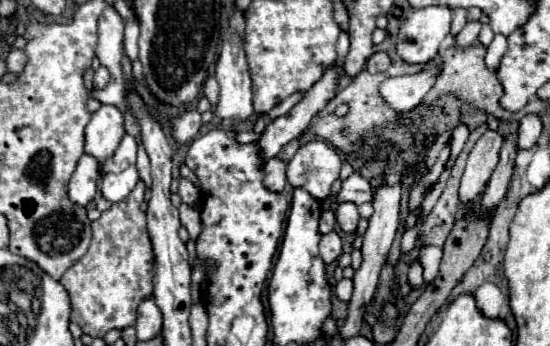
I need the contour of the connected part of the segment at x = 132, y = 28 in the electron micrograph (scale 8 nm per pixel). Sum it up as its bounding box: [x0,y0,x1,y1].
[124,17,138,61]

